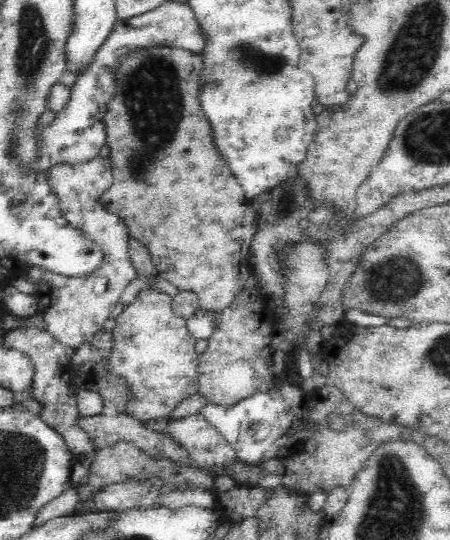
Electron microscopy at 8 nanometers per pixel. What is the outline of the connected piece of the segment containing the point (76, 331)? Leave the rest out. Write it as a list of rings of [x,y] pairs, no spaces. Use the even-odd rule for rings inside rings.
[[[98,155],[82,164],[69,165],[64,162],[54,165],[47,169],[47,180],[70,227],[97,243],[104,253],[101,266],[89,275],[65,277],[45,272],[42,280],[37,282],[39,291],[36,297],[40,302],[40,312],[48,324],[47,332],[58,342],[75,349],[104,326],[110,312],[120,303],[120,294],[138,274],[129,255],[131,236],[126,223],[118,215],[107,212],[100,202],[101,195],[114,183],[109,157]]]

